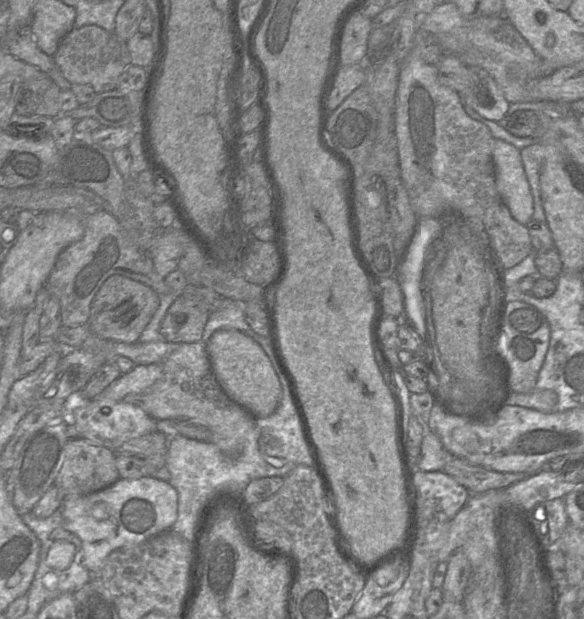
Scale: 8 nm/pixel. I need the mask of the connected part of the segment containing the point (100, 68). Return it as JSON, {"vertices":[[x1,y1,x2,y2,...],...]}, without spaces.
{"vertices":[[95,25,73,28,61,40,52,58,66,80,90,85,97,94,116,89,120,75,132,65,126,41]]}

